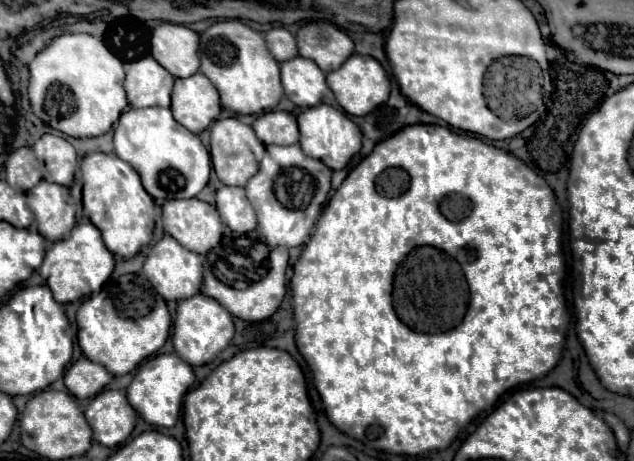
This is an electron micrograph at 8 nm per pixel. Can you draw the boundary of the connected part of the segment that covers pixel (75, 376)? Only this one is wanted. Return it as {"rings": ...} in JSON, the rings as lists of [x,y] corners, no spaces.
{"rings":[[[87,357],[75,361],[65,373],[65,385],[77,399],[89,399],[101,393],[101,389],[105,389],[111,379],[113,375],[103,365],[97,365]]]}

